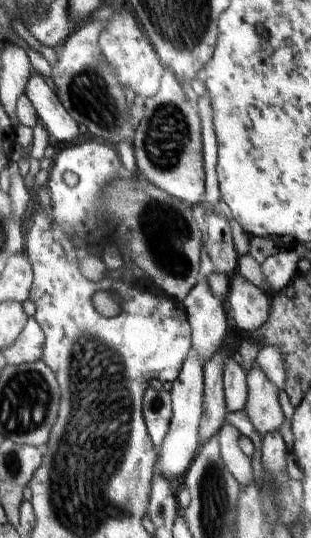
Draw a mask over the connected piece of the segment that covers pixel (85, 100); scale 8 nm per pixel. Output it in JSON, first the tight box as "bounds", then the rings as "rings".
{"bounds":[51,19,133,144],"rings":[[[95,19],[77,25],[72,34],[56,48],[57,64],[52,67],[51,78],[61,105],[78,126],[83,124],[93,136],[118,144],[121,140],[131,140],[133,126],[123,87],[119,85],[98,46],[105,25],[106,22]]]}

